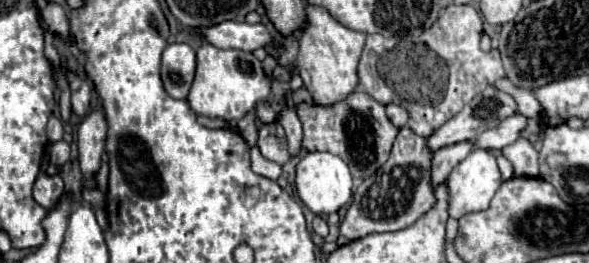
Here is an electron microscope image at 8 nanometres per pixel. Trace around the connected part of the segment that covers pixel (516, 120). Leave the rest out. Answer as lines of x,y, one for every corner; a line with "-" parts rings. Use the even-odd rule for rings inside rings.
514,113
510,115
508,119
500,121
494,129
488,129
484,131
476,141
474,141
474,147
478,149
492,149
492,151
500,151
502,147
514,143
520,133
524,131
526,127
526,117
520,115
520,113

